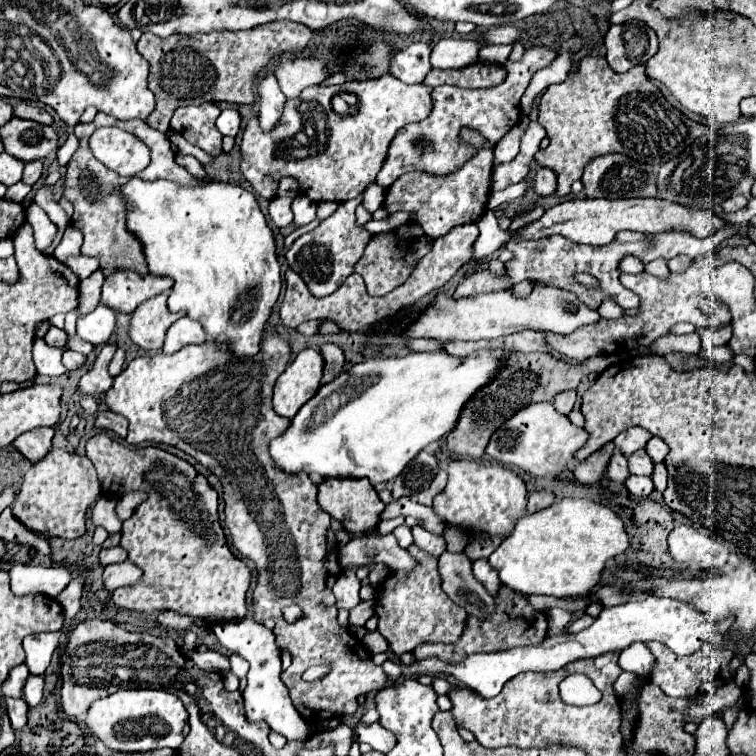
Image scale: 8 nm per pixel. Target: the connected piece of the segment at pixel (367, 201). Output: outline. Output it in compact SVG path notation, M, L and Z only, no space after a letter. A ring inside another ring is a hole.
M370 184L366 190L364 190L364 198L362 198L362 204L368 212L376 212L382 204L384 204L384 188L380 188L378 184Z

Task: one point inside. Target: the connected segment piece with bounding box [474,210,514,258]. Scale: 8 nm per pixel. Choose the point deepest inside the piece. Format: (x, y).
(491, 237)

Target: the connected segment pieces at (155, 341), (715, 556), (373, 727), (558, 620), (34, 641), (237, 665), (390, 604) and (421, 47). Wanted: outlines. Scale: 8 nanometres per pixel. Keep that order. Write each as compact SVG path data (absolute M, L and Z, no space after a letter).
M158 294L142 302L130 320L130 338L144 350L160 350L166 330L178 320L166 306L166 294Z
M676 526L668 536L668 548L676 562L696 564L704 570L722 570L728 562L728 548L696 532L690 526Z
M358 722L358 724L354 726L354 736L352 736L352 740L358 742L358 744L362 744L362 742L364 742L364 744L370 744L372 750L378 750L378 752L382 752L382 754L390 752L390 750L394 748L394 742L396 742L394 734L392 734L390 730L386 730L386 728L382 728L380 724L370 724L370 726L366 726L366 724L362 724L362 722Z
M552 608L548 610L548 634L558 634L562 628L570 622L570 612L562 608Z
M42 632L32 634L24 638L24 650L26 650L26 666L30 674L44 674L48 668L54 650L58 648L62 632Z
M230 654L230 668L232 668L232 674L236 674L238 678L246 676L246 660L242 656Z
M414 544L406 550L416 560L416 566L410 572L390 570L388 578L380 584L374 608L378 616L378 630L390 642L390 650L398 656L404 652L412 652L414 646L424 642L456 642L462 634L462 626L466 620L466 610L456 606L440 586L436 558Z
M414 42L400 50L390 62L390 74L406 84L418 84L430 72L430 46Z

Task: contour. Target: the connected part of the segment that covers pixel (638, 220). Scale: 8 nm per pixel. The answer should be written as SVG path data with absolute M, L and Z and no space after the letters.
M618 198L618 200L566 200L558 206L552 206L550 210L544 212L544 216L526 228L522 228L516 234L522 234L522 238L546 238L550 234L562 234L568 240L574 240L578 244L610 244L614 236L620 230L634 230L642 234L656 234L658 230L672 230L672 228L682 228L690 230L698 238L710 236L716 228L722 228L724 222L714 216L708 210L694 210L690 214L688 208L666 202L662 198Z

